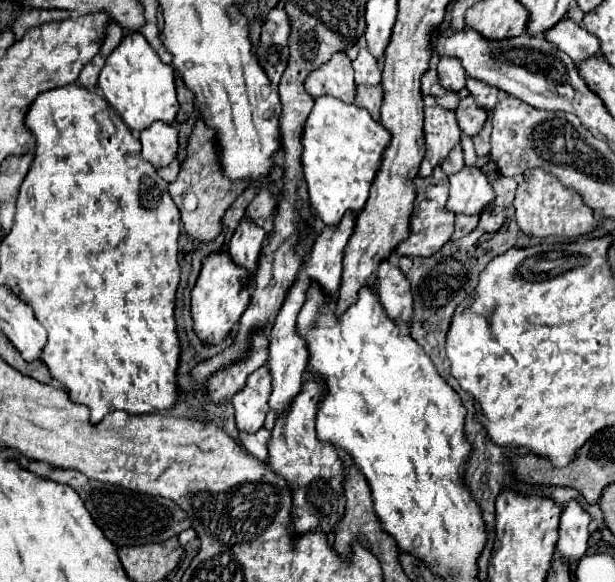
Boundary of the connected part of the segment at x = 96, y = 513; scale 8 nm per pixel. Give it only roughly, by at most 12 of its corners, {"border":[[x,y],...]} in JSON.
{"border":[[77,470],[69,484],[119,548],[163,542],[191,528],[169,498],[91,480]]}

